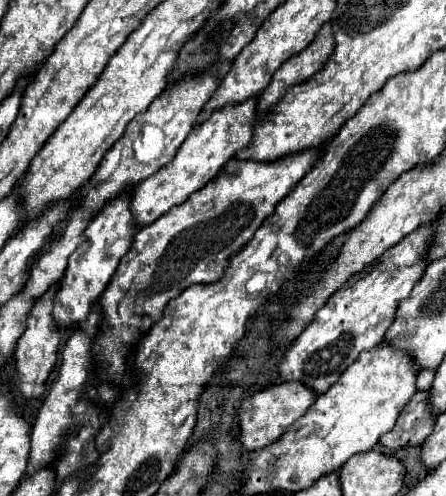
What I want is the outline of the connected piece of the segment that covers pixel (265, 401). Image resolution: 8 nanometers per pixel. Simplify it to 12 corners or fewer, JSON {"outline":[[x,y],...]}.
{"outline":[[274,384],[240,406],[248,450],[274,444],[318,394]]}

